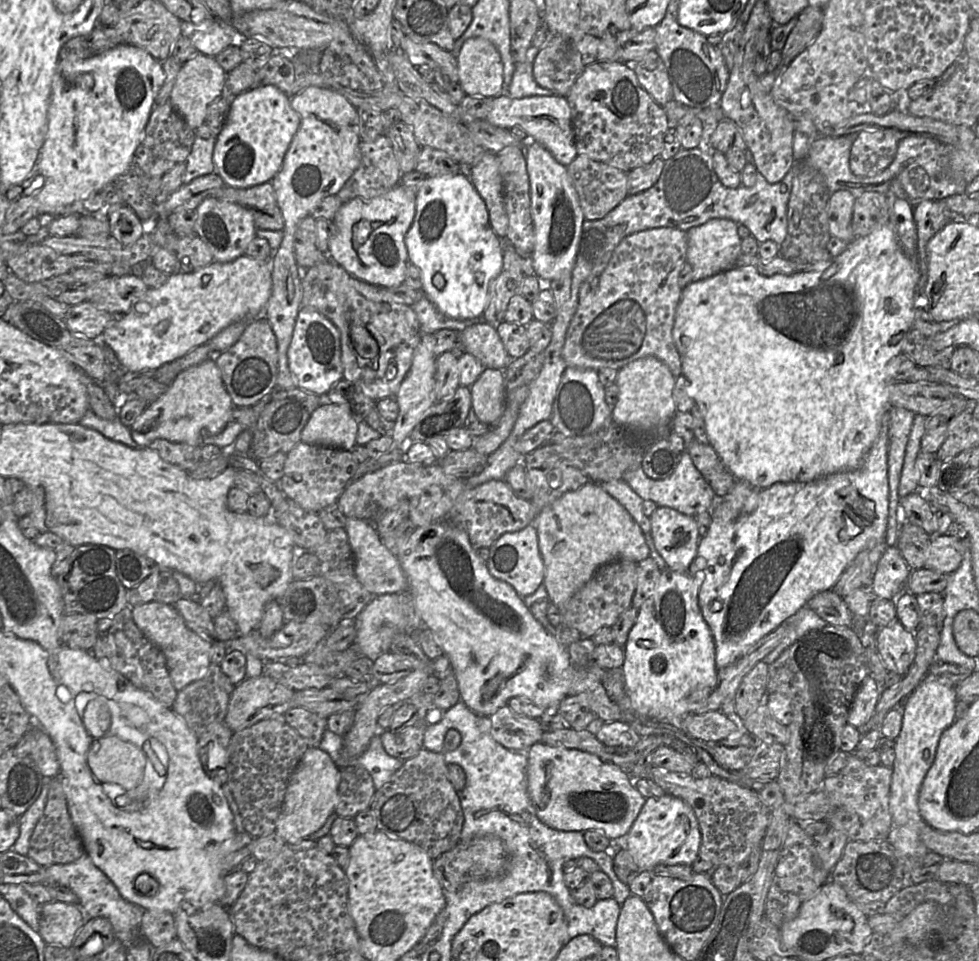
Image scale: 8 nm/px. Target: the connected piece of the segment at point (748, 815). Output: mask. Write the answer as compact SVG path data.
M655 766L648 773L648 779L692 808L701 832L699 855L711 861L714 868L740 865L764 839L770 809L751 789L714 775L696 778L691 774L678 774Z

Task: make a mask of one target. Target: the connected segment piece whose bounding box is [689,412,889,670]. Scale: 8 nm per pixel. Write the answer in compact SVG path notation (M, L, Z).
M888 412L877 439L858 469L810 482L779 482L766 489L753 490L738 519L723 522L711 518L707 533L698 542L689 573L695 578L703 575L698 588L698 605L715 643L717 670L735 662L759 639L806 606L815 594L832 589L861 551L884 543L889 506L887 460Z

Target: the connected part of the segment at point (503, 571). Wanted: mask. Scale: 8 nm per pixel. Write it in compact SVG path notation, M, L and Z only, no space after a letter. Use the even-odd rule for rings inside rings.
M530 524L520 531L502 534L490 547L486 565L493 577L510 584L522 598L533 594L545 578L545 566L535 526Z

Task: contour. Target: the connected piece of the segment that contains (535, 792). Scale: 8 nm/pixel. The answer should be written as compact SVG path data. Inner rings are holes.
M541 741L533 744L526 753L528 794L542 823L559 831L598 830L607 836L611 843L625 838L646 801L625 770L614 763L600 759L595 754L550 746Z

